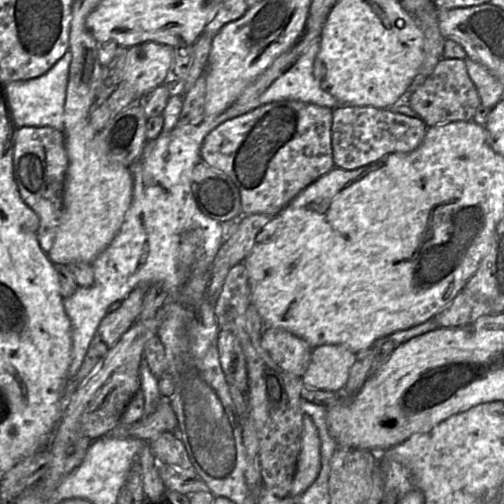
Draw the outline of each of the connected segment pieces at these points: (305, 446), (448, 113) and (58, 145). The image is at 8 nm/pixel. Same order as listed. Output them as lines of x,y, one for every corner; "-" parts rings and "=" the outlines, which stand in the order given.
303,414
302,446
290,496
305,492
316,480
321,469
321,441
310,416
=
442,58
433,72
412,92
405,96
408,106
427,127
455,121
472,121
481,105
479,94
471,81
463,59
=
52,127
17,129
14,150
14,181
24,203
39,219
38,242
48,254
61,222
68,157
64,132

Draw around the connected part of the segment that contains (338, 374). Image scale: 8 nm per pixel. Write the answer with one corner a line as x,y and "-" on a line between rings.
335,344
313,348
309,366
302,376
304,386
341,392
348,381
356,354
345,346

